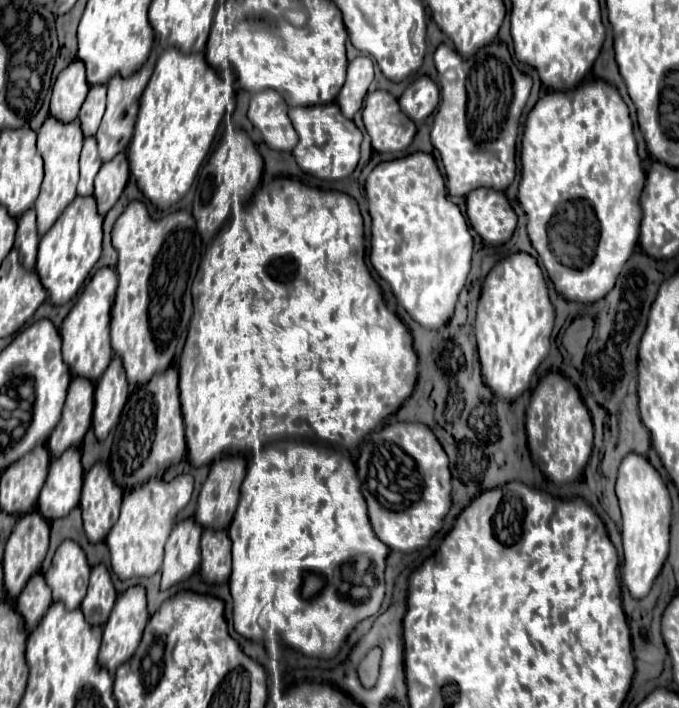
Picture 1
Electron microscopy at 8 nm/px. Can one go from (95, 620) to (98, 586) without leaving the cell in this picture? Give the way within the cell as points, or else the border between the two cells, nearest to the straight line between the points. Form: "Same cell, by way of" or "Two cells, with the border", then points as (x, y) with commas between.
Same cell, by way of (92, 617)

